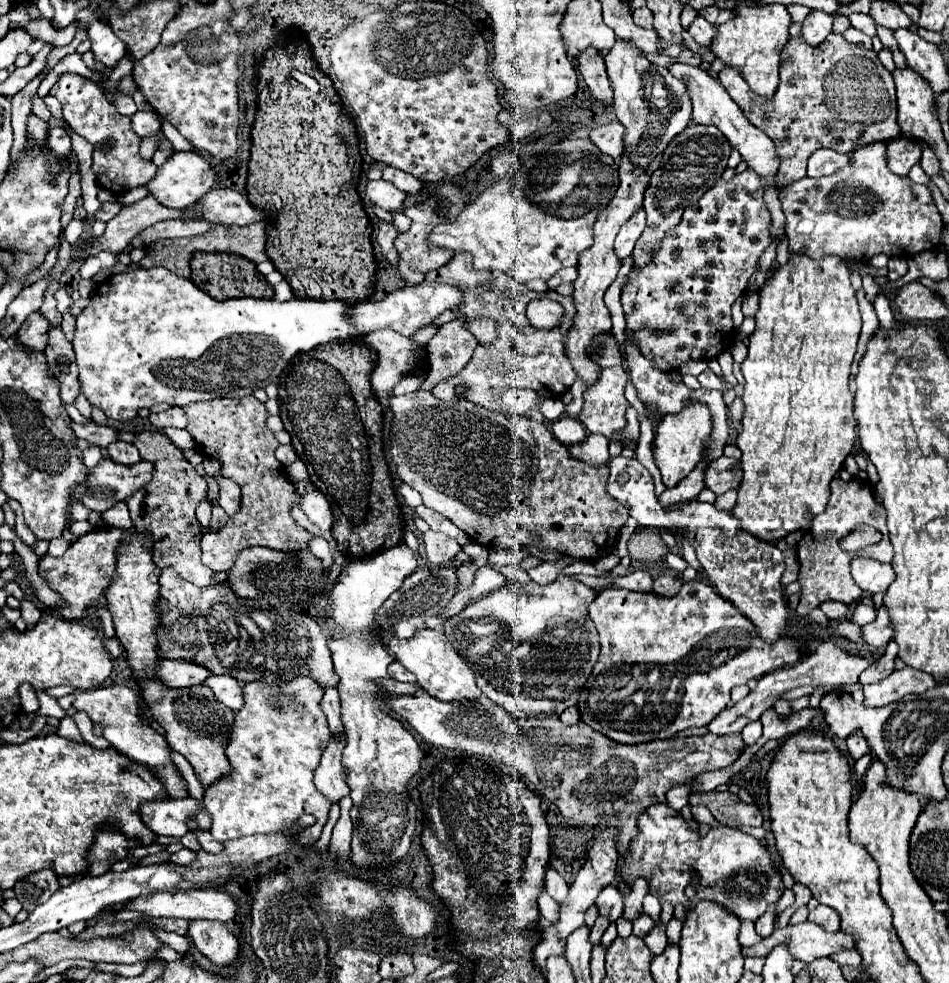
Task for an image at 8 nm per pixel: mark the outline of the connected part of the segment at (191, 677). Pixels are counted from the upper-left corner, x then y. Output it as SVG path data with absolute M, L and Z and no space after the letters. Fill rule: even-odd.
M183 658L163 660L157 670L157 676L163 678L163 682L167 682L167 686L173 686L173 688L203 684L209 674L211 674L211 670L207 670L203 664L183 660Z

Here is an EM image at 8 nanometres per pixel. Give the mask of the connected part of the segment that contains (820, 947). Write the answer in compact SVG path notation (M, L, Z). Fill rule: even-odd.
M803 922L797 926L775 928L775 932L767 936L763 942L743 948L743 956L767 956L767 952L773 946L779 946L781 942L787 942L793 958L799 958L803 962L811 962L821 956L831 956L841 950L855 948L853 934L843 932L841 928L829 932L815 922Z

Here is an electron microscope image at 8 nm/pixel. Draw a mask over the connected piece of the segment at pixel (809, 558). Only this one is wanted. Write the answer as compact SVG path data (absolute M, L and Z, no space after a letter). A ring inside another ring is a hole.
M835 476L831 480L831 496L827 502L827 508L817 514L811 522L811 528L803 534L803 538L797 542L797 560L799 560L799 576L797 582L801 584L801 594L799 594L799 606L797 606L797 616L807 616L817 604L825 600L839 600L843 604L857 602L863 596L863 590L853 582L851 578L851 554L845 554L839 548L839 538L849 534L857 524L869 524L875 530L883 534L883 540L879 544L873 544L869 548L863 548L857 552L857 556L873 558L879 562L891 562L893 558L893 546L889 542L889 532L885 524L885 510L883 506L875 500L875 492L867 480L851 478L851 480L841 480Z

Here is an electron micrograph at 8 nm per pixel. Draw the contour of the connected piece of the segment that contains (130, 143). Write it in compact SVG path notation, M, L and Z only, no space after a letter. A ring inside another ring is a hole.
M61 74L59 80L55 82L55 86L51 88L51 94L63 104L63 118L67 120L69 128L73 132L77 132L79 136L83 136L87 142L95 144L95 152L93 152L93 174L97 176L97 184L109 192L115 192L115 194L123 194L139 184L145 184L149 182L155 172L157 172L157 166L153 162L143 162L143 158L139 156L139 144L141 144L141 138L133 132L131 128L131 122L127 116L121 116L117 112L117 108L107 100L105 96L105 90L79 76L79 74ZM107 140L115 140L115 146L113 150L105 152L105 150L99 150L99 144L107 142Z

